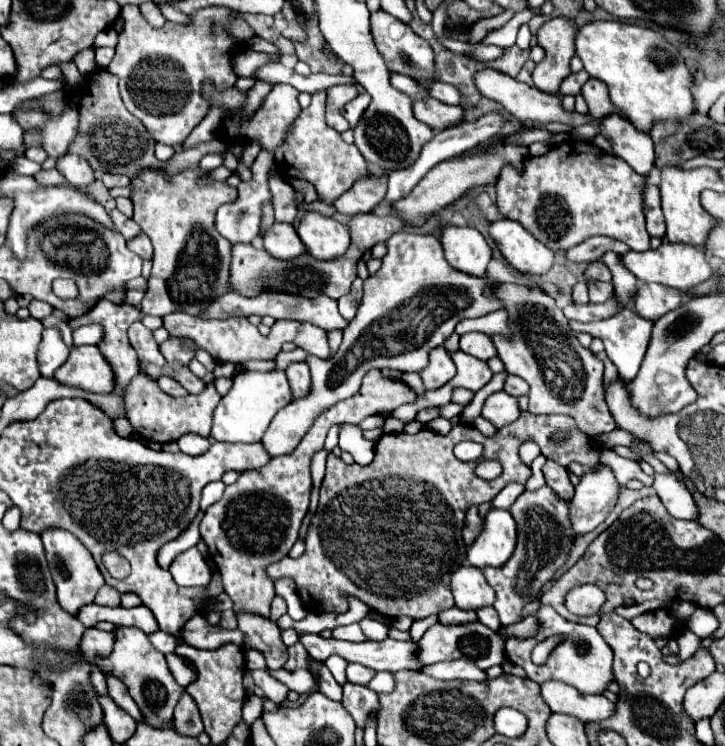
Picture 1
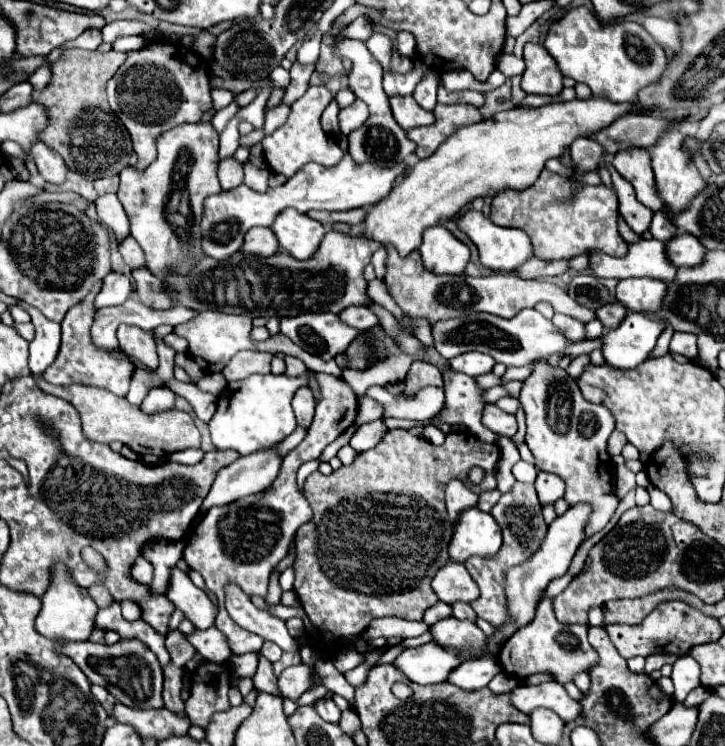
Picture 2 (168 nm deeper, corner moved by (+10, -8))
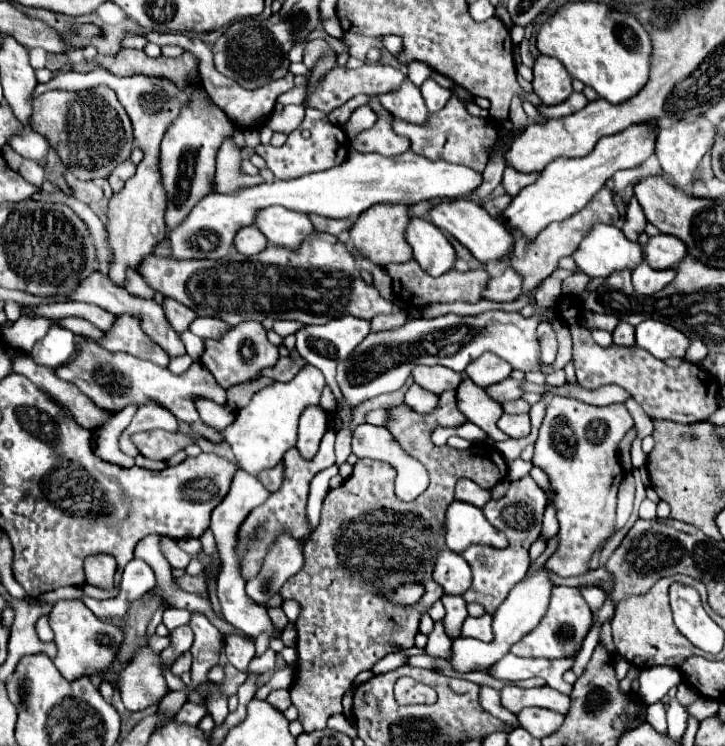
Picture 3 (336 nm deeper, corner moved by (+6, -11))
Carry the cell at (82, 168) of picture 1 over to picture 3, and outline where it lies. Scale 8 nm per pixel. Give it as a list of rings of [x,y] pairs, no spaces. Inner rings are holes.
[[[23,131],[15,137],[11,137],[9,145],[23,157],[27,159],[33,159],[37,161],[41,167],[45,167],[45,155],[49,155],[49,141],[41,135],[41,133],[35,133],[35,131]]]

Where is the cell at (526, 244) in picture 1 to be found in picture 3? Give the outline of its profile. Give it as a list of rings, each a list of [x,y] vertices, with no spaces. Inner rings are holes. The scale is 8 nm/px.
[[[457,199],[457,201],[447,201],[447,203],[441,203],[437,207],[431,209],[431,223],[437,225],[439,229],[443,231],[449,231],[459,243],[463,243],[477,261],[481,263],[487,263],[491,259],[505,259],[513,245],[515,245],[515,239],[513,235],[509,233],[509,229],[499,223],[497,219],[493,219],[479,203],[475,201],[467,201],[467,199]]]

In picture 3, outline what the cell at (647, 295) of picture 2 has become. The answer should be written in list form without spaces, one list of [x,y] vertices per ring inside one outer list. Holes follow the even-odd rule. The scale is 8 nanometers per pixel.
[[[641,263],[633,271],[633,287],[639,295],[653,295],[653,293],[661,291],[673,279],[675,279],[675,269],[657,271],[657,269],[649,267],[647,263]]]

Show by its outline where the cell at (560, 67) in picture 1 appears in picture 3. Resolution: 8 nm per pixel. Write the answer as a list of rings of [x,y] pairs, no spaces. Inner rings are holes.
[[[539,55],[533,65],[533,91],[539,95],[543,105],[563,103],[571,93],[571,77],[567,75],[561,61]]]

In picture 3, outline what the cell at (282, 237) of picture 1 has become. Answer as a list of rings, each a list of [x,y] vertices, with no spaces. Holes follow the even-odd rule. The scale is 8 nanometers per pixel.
[[[243,227],[235,237],[235,247],[243,255],[253,255],[267,247],[267,239],[257,231],[257,227]]]

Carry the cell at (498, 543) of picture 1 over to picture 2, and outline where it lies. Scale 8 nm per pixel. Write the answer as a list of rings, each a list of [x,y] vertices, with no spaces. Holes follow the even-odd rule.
[[[477,506],[465,508],[453,528],[453,540],[449,544],[449,556],[455,562],[465,562],[469,556],[493,556],[501,548],[501,528],[491,514],[481,512]]]

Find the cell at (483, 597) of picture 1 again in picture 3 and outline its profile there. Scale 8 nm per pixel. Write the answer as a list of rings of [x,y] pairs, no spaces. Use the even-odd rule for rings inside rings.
[[[445,549],[435,561],[433,579],[443,587],[445,595],[463,595],[471,587],[471,567],[459,553]]]

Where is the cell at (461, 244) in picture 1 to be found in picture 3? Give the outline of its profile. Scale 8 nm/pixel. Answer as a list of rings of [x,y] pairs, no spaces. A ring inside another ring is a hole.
[[[411,219],[407,227],[407,241],[413,247],[413,257],[429,275],[439,277],[441,273],[453,269],[457,253],[449,239],[433,223],[423,219]]]

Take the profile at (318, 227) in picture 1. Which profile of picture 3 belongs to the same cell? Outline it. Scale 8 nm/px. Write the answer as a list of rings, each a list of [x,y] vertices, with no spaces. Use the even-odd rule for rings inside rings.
[[[267,207],[257,213],[255,227],[271,245],[295,251],[313,231],[313,223],[305,213],[293,213],[285,207]]]

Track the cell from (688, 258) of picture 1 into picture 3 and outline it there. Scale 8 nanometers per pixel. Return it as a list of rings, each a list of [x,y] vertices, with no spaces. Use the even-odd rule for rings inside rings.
[[[597,225],[581,241],[573,259],[581,273],[607,279],[615,271],[633,271],[645,261],[643,247],[625,239],[623,231],[613,225]]]

